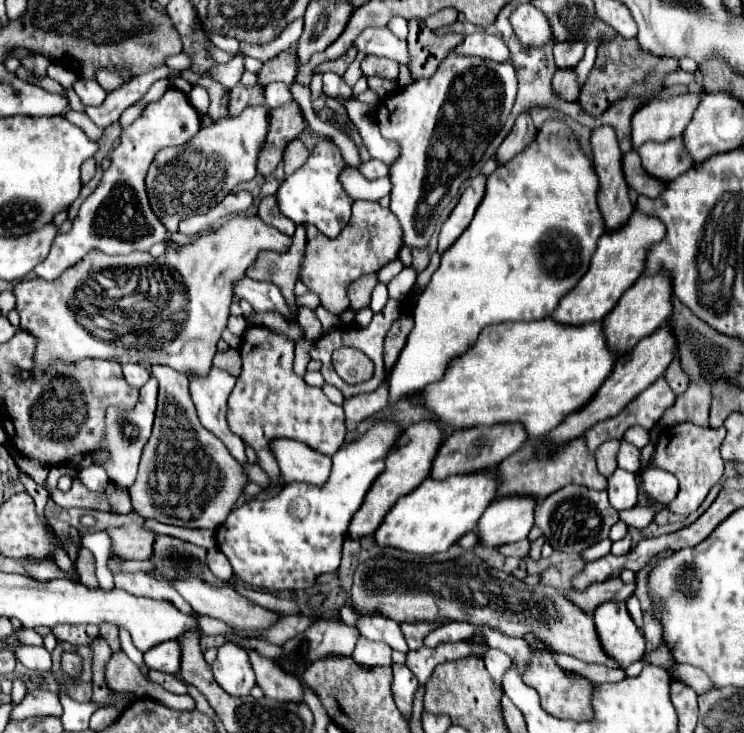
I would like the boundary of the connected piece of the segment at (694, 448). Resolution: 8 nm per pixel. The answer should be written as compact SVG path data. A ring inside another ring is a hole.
M690 422L670 426L660 434L654 464L662 470L672 472L680 482L678 496L674 498L674 502L668 504L668 508L672 512L684 514L684 516L692 514L704 502L710 488L722 478L724 460L720 456L720 446L722 446L724 436L726 436L724 428L716 428L716 430L714 428L700 428L700 426L692 426Z

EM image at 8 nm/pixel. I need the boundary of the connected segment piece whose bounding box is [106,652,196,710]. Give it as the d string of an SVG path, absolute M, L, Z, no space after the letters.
M122 652L112 654L112 660L108 662L108 668L106 668L106 682L116 692L134 692L138 696L148 696L174 710L194 710L196 708L194 700L188 694L178 696L178 694L164 690L160 684L144 676L140 668Z

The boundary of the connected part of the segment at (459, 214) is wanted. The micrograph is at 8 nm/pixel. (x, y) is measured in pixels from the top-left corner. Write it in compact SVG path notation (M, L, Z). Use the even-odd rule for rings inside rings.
M478 174L470 180L470 186L464 190L456 208L452 210L452 214L440 228L440 236L438 236L438 252L440 254L444 254L472 222L474 210L478 208L480 200L484 196L484 186L486 186L486 176L482 176L482 174Z

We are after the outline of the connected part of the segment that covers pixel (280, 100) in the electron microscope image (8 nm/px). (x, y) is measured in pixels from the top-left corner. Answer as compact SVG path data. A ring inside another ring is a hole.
M272 82L272 84L268 84L266 86L266 104L270 106L270 108L278 108L278 106L282 106L282 104L286 104L286 90L290 92L290 84L286 84L286 82Z

